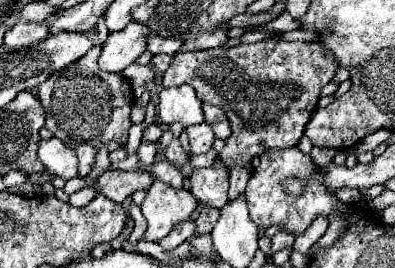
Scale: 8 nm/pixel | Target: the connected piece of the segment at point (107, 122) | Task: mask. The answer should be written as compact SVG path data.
M94 45L86 57L80 57L74 65L54 73L48 81L38 85L38 99L46 109L46 127L68 147L90 143L94 149L106 147L114 151L128 139L128 129L132 125L130 109L134 105L132 87L120 73L102 73L102 69L98 69L100 53L102 47Z

